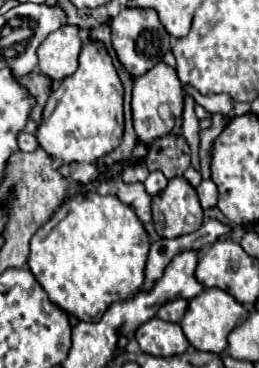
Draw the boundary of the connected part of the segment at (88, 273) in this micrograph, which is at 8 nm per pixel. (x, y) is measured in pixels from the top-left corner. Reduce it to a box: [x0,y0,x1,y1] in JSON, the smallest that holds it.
[28,192,148,322]

